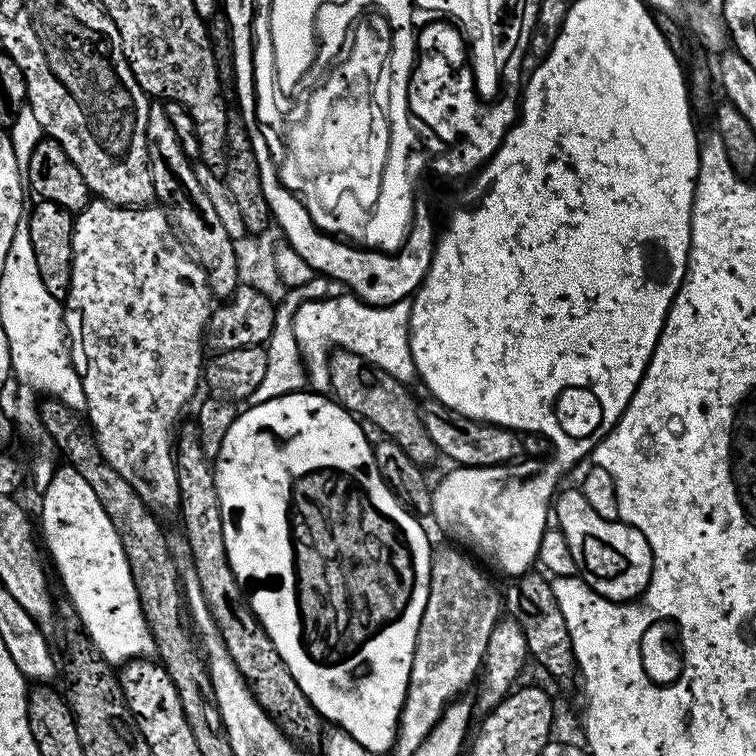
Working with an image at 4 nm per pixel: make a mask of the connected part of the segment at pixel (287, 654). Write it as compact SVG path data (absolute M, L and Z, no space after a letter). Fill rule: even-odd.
M289 390L285 396L275 396L261 404L252 404L245 412L243 409L236 415L230 430L226 430L226 438L222 438L220 452L214 459L216 489L222 510L222 538L226 542L228 561L248 601L248 607L274 642L282 662L286 662L302 694L306 694L308 701L329 725L341 728L368 753L376 754L387 748L389 751L396 738L396 725L400 722L400 711L408 693L418 626L422 622L430 590L430 562L434 544L433 541L428 541L428 536L420 525L423 523L400 505L389 488L382 469L376 465L373 441L368 441L367 434L360 429L361 421L343 404L325 396L319 396L316 392ZM356 528L372 528L372 532L356 532Z

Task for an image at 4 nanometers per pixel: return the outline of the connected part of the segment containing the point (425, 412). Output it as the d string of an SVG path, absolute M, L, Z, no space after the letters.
M431 398L425 400L419 405L423 426L437 451L442 456L448 456L453 463L461 467L492 467L495 464L509 463L519 457L517 455L522 448L511 429L493 424L481 424L468 417L457 416L441 402Z

